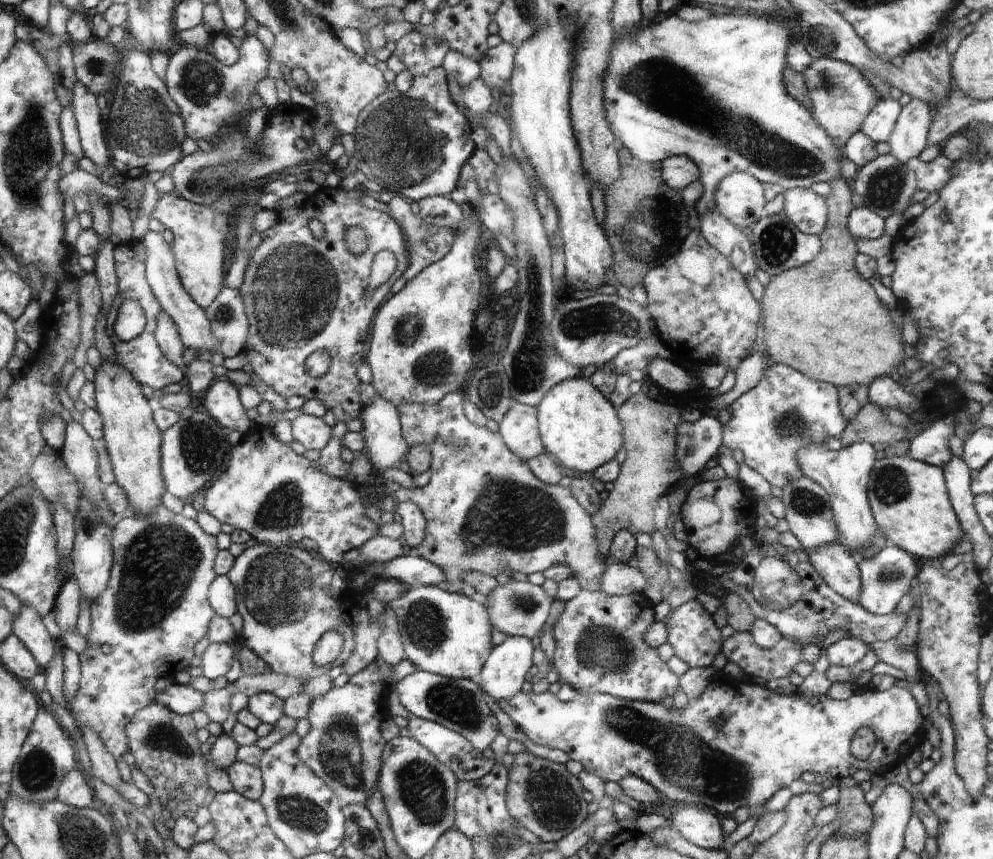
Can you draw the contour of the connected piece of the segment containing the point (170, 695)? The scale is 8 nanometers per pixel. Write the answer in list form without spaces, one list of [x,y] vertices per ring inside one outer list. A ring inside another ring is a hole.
[[[174,682],[156,696],[155,702],[163,702],[178,714],[191,715],[196,710],[203,710],[206,696],[194,686]]]

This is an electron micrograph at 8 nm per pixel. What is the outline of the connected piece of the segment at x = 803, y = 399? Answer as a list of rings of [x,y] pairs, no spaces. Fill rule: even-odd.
[[[770,362],[758,385],[733,402],[733,414],[722,427],[722,444],[730,450],[741,450],[746,466],[766,478],[771,487],[784,488],[789,482],[803,476],[803,469],[798,461],[800,449],[826,446],[829,436],[840,437],[850,424],[839,406],[839,391],[836,387],[832,383],[808,378],[784,363]]]

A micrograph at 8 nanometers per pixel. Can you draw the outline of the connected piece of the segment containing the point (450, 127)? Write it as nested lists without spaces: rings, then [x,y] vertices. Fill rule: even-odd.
[[[443,67],[434,68],[428,74],[413,76],[411,89],[406,94],[398,91],[388,91],[368,105],[359,114],[354,130],[356,166],[360,172],[377,182],[386,192],[396,192],[409,201],[422,201],[423,198],[443,196],[450,197],[450,192],[456,188],[460,172],[464,164],[471,158],[474,150],[470,122],[462,114],[450,98],[446,71]]]

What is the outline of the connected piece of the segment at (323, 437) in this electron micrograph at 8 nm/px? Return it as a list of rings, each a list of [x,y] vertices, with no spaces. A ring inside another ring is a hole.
[[[300,415],[291,422],[292,436],[306,450],[322,450],[330,441],[331,427],[323,418]]]

